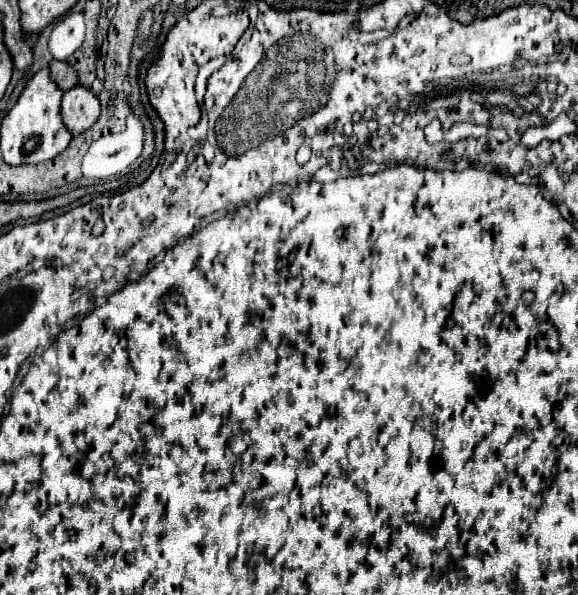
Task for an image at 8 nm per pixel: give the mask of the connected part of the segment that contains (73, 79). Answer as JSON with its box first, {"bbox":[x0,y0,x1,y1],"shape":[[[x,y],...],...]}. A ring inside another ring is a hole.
{"bbox":[50,60,78,92],"shape":[[[52,60],[50,62],[50,74],[52,80],[66,92],[74,86],[78,86],[78,74],[76,70],[68,64],[68,62],[60,62],[60,60]]]}

